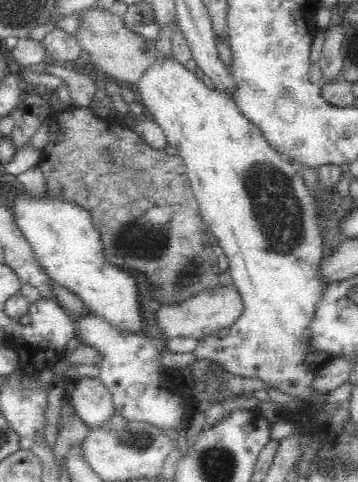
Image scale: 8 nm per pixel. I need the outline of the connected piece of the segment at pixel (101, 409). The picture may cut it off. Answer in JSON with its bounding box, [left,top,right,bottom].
[71,375,115,425]

